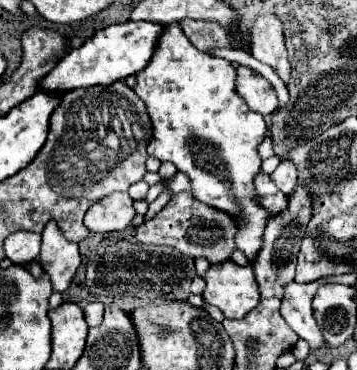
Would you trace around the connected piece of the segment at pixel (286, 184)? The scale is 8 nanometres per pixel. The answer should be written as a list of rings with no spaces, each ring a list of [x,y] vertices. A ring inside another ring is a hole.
[[[283,160],[283,162],[277,166],[277,170],[271,174],[271,178],[273,178],[273,182],[277,184],[277,188],[289,196],[289,194],[295,190],[297,168],[295,168],[295,164],[293,164],[291,160]]]

